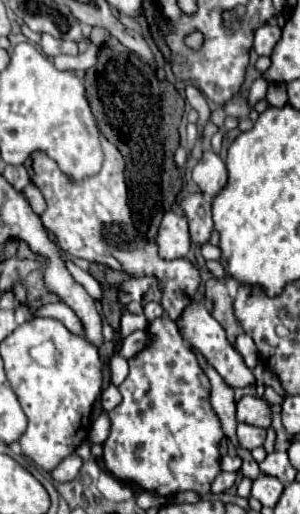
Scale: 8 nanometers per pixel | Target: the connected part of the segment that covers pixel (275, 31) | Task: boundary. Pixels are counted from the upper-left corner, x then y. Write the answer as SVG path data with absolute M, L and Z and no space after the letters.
M266 24L266 26L260 26L254 34L254 50L258 56L270 56L276 42L280 40L282 36L282 30L276 26L276 24Z

